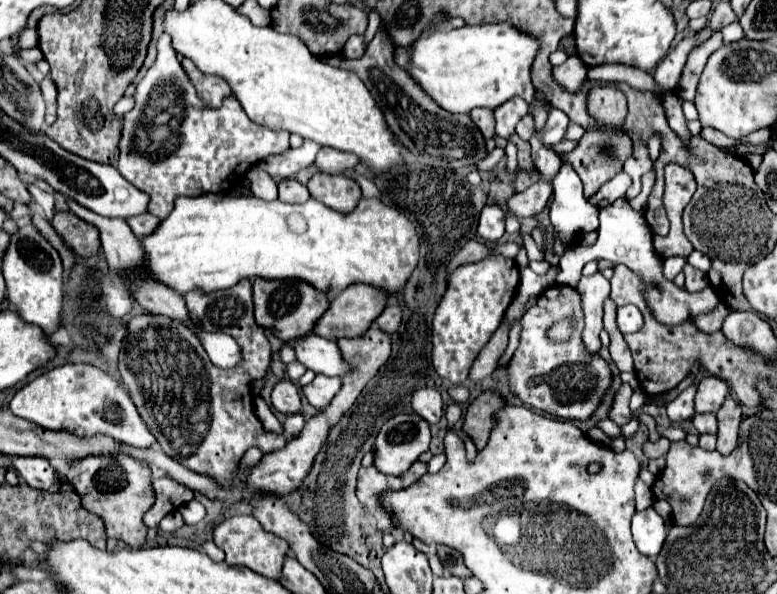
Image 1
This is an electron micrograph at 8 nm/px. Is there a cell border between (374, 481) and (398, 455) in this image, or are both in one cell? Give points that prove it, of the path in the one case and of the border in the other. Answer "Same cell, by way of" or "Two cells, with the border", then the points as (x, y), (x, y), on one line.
Two cells, with the border (373, 464), (377, 471), (385, 475), (398, 477), (409, 471), (411, 465), (419, 460)

